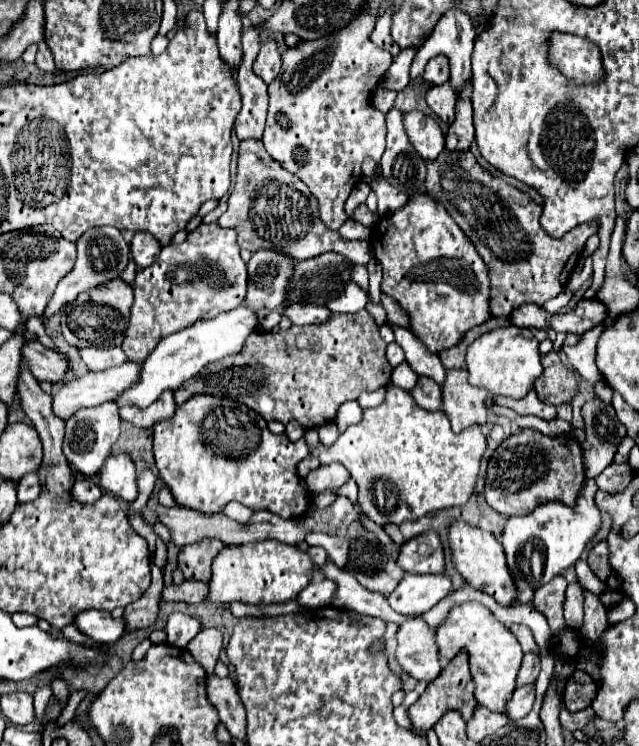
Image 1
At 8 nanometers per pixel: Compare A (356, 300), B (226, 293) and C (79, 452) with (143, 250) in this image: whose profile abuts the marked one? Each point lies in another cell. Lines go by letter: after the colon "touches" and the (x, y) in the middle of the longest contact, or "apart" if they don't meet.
A: apart
B: touches (154, 261)
C: apart

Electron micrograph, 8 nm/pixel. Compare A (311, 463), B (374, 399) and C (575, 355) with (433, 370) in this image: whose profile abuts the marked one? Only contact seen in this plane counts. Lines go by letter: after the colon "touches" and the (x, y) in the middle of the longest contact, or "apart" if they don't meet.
A: apart
B: apart
C: apart

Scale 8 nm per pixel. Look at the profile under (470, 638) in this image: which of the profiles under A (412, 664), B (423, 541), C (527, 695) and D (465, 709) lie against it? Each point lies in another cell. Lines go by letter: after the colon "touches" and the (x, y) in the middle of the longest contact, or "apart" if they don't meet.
A: touches (437, 645)
B: apart
C: touches (508, 699)
D: touches (469, 671)

